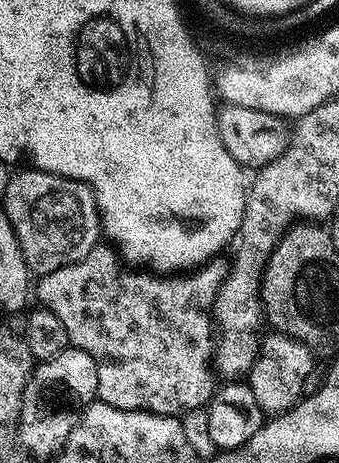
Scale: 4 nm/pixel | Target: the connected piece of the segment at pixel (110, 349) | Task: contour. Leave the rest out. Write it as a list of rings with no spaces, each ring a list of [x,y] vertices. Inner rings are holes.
[[[98,245],[90,249],[90,253],[82,261],[74,261],[70,265],[62,265],[62,269],[54,269],[54,273],[46,273],[39,276],[34,283],[34,299],[39,306],[46,308],[66,328],[68,342],[79,351],[90,353],[94,357],[94,365],[98,369],[98,389],[96,394],[99,402],[106,405],[114,405],[118,409],[127,411],[153,411],[156,415],[174,415],[183,417],[187,411],[193,411],[199,407],[207,408],[213,394],[212,379],[214,369],[210,362],[214,357],[214,320],[208,310],[216,300],[218,289],[224,283],[228,275],[229,260],[224,257],[209,259],[207,263],[195,268],[191,273],[183,277],[161,277],[156,273],[145,273],[140,269],[126,269],[119,254],[111,246]]]

